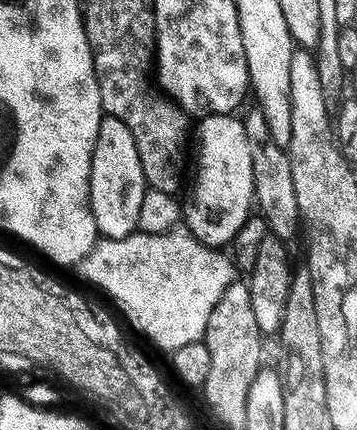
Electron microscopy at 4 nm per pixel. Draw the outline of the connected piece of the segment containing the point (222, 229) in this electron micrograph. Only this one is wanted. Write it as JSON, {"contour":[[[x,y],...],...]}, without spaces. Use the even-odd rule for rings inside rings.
{"contour":[[[205,138],[197,140],[198,179],[190,199],[184,202],[184,222],[189,233],[211,248],[226,248],[238,238],[238,233],[256,206],[252,148],[248,138]]]}

